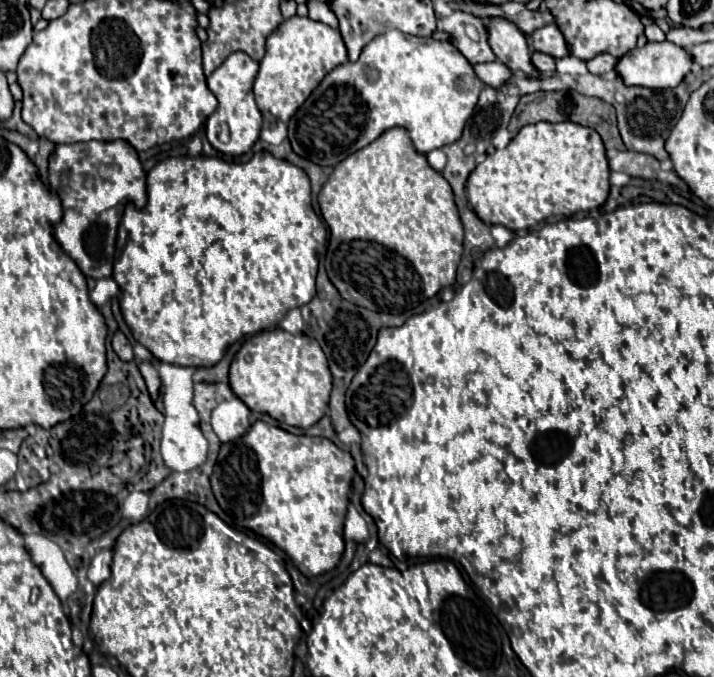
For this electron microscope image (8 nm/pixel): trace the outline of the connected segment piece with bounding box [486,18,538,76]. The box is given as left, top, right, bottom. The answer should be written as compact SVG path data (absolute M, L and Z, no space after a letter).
M488 18L488 44L496 58L504 62L510 70L522 70L530 76L538 76L530 62L530 50L526 44L526 34L516 30L506 18Z

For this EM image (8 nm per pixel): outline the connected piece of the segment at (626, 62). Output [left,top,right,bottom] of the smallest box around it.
[616,42,692,88]

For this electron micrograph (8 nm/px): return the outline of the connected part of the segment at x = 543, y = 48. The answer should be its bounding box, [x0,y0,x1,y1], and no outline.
[530,24,568,58]

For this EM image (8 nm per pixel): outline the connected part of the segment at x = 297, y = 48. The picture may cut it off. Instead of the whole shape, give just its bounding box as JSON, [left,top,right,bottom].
[254,16,348,122]

